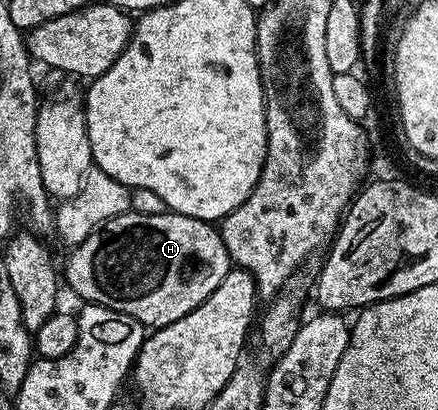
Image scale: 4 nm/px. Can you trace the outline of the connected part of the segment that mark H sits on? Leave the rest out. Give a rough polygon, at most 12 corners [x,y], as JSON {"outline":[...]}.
{"outline":[[127,212],[69,251],[83,303],[157,328],[232,269],[219,227]]}

